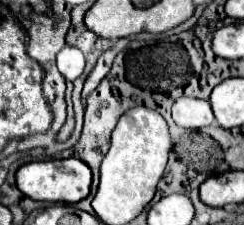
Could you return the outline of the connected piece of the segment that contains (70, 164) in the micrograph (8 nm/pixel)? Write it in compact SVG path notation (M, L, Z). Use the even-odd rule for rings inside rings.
M51 159L51 161L35 161L19 167L17 171L17 187L23 195L35 201L51 201L51 203L77 203L89 195L91 187L91 169L75 159Z

